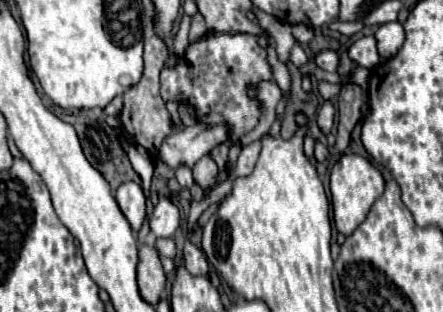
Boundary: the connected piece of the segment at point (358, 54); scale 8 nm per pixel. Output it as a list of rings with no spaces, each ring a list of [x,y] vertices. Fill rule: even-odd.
[[[363,36],[361,40],[357,40],[351,48],[349,48],[349,58],[353,62],[357,62],[359,66],[365,66],[365,68],[375,68],[379,66],[381,62],[385,62],[381,56],[379,56],[379,50],[377,50],[377,40],[373,36]]]

